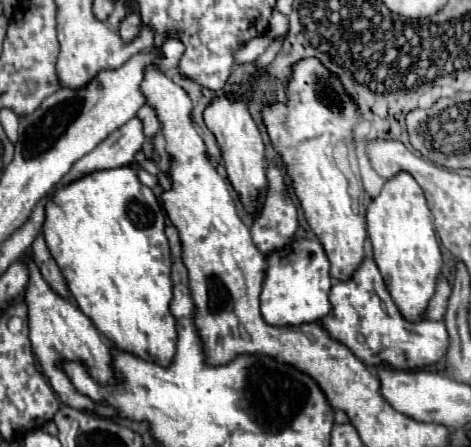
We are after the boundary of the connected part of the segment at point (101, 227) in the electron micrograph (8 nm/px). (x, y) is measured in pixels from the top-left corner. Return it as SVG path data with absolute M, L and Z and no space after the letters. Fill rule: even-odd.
M129 166L95 172L59 188L47 202L45 216L45 242L79 310L117 350L167 368L177 352L177 320L171 314L171 250L163 230L163 214L159 214L159 202L151 188L143 186Z

